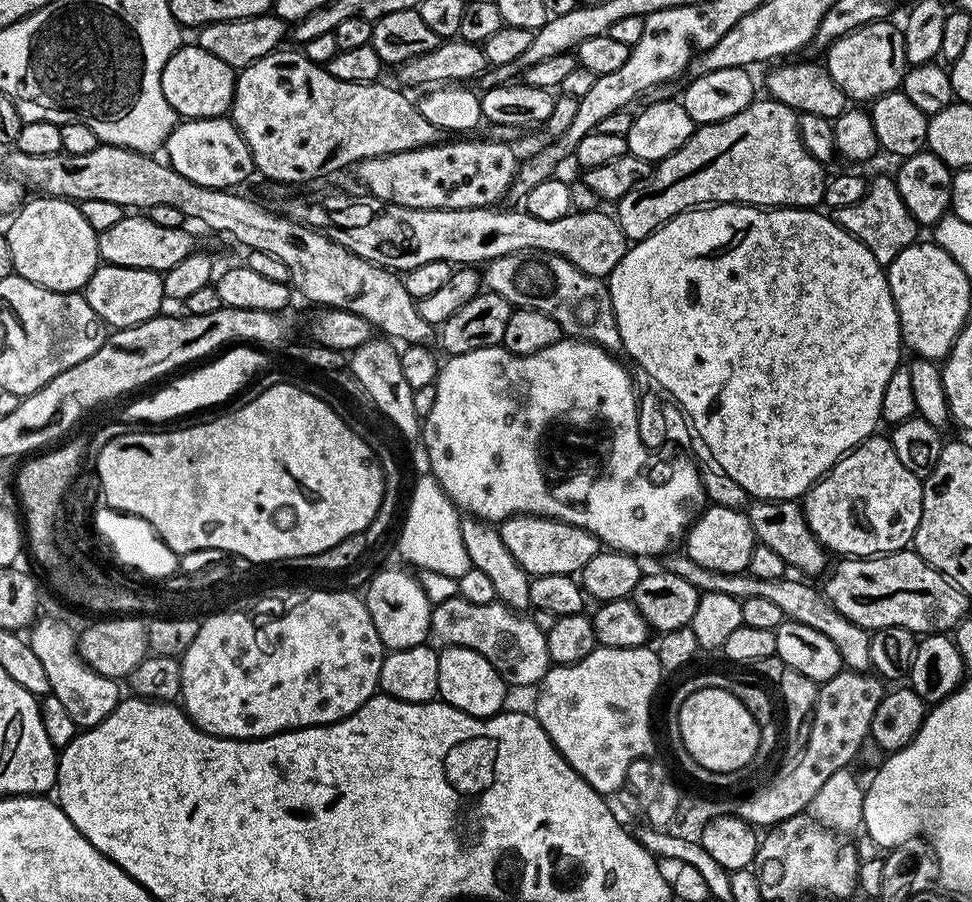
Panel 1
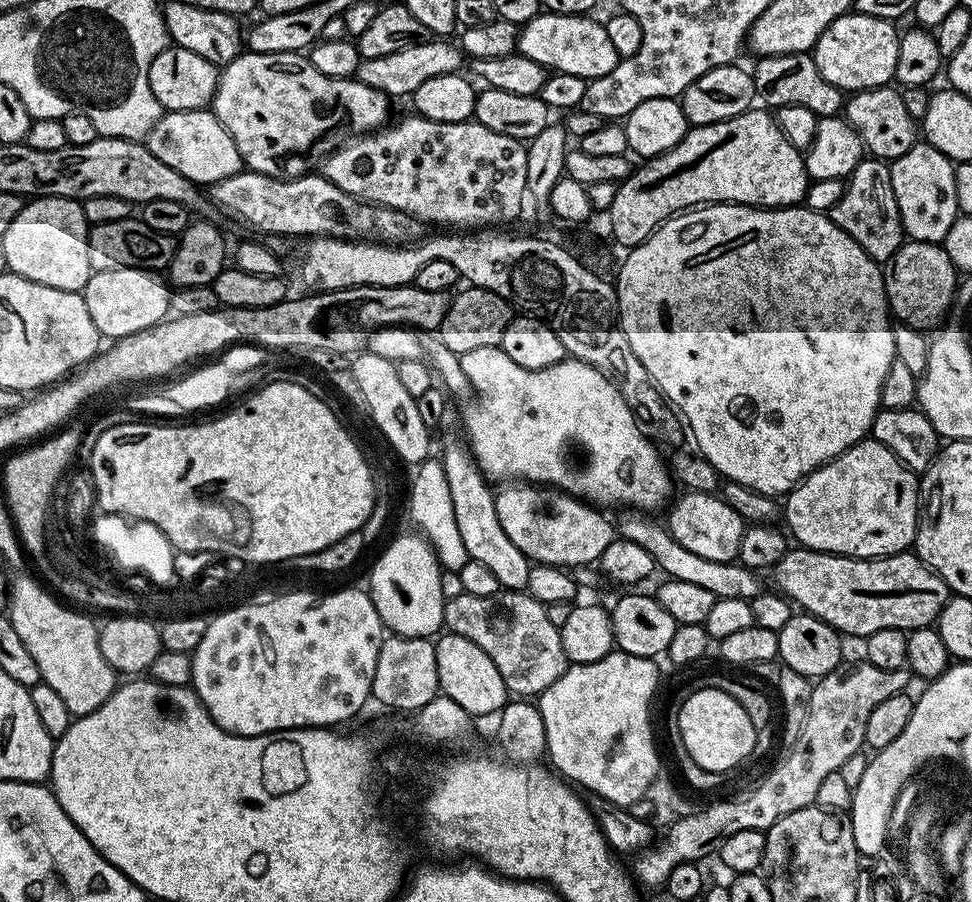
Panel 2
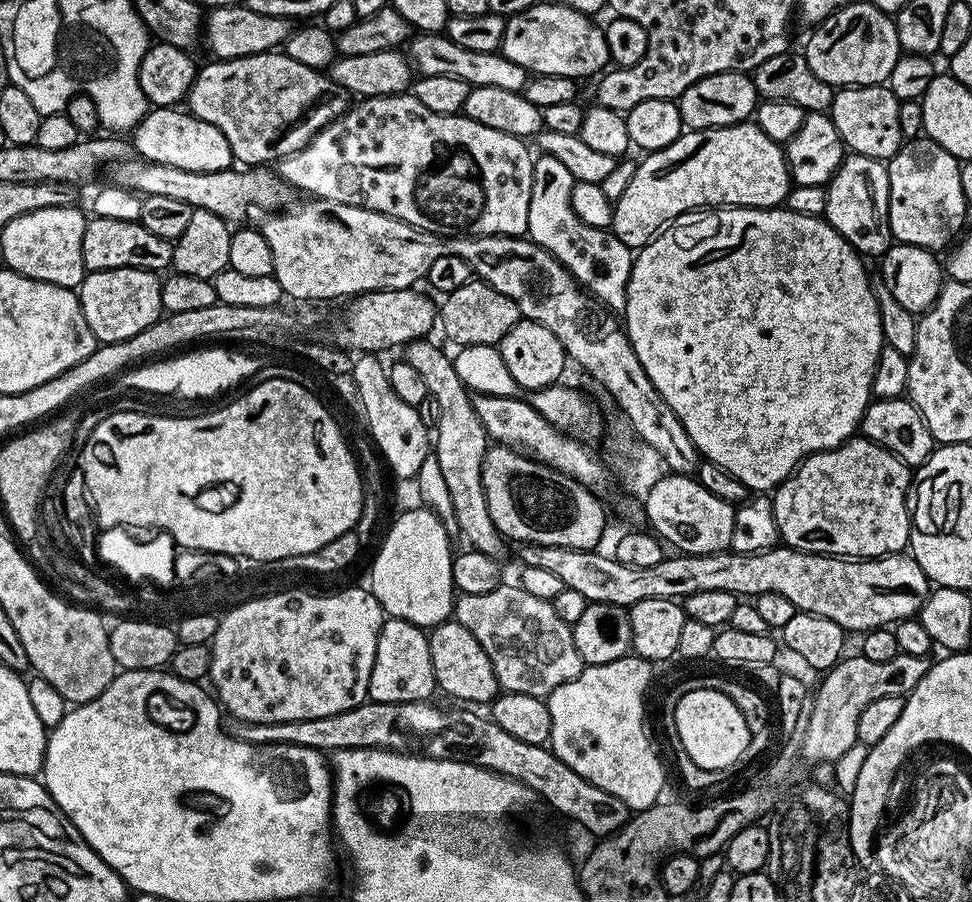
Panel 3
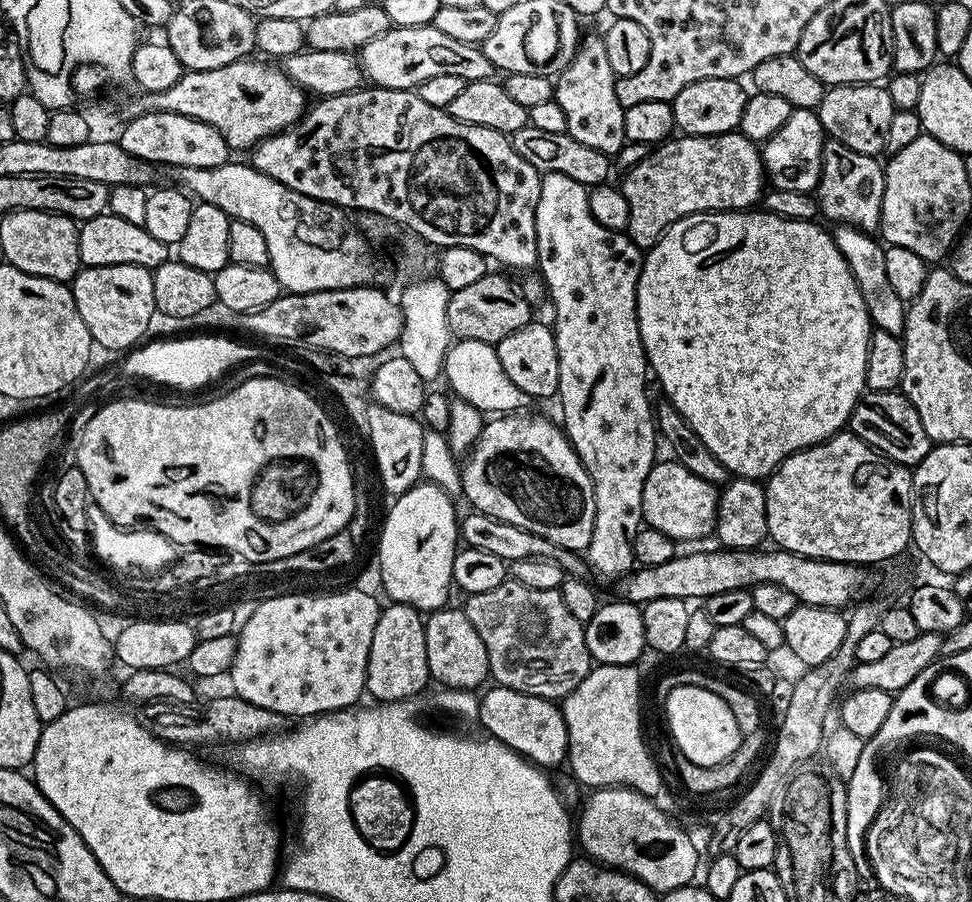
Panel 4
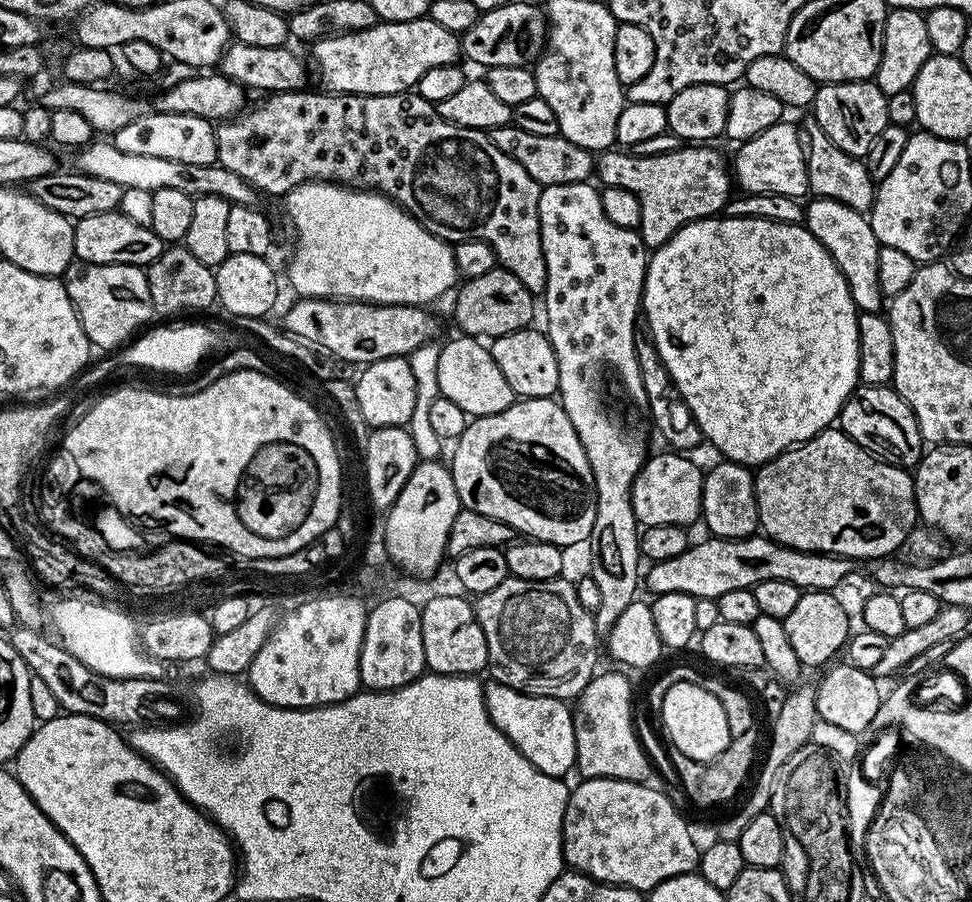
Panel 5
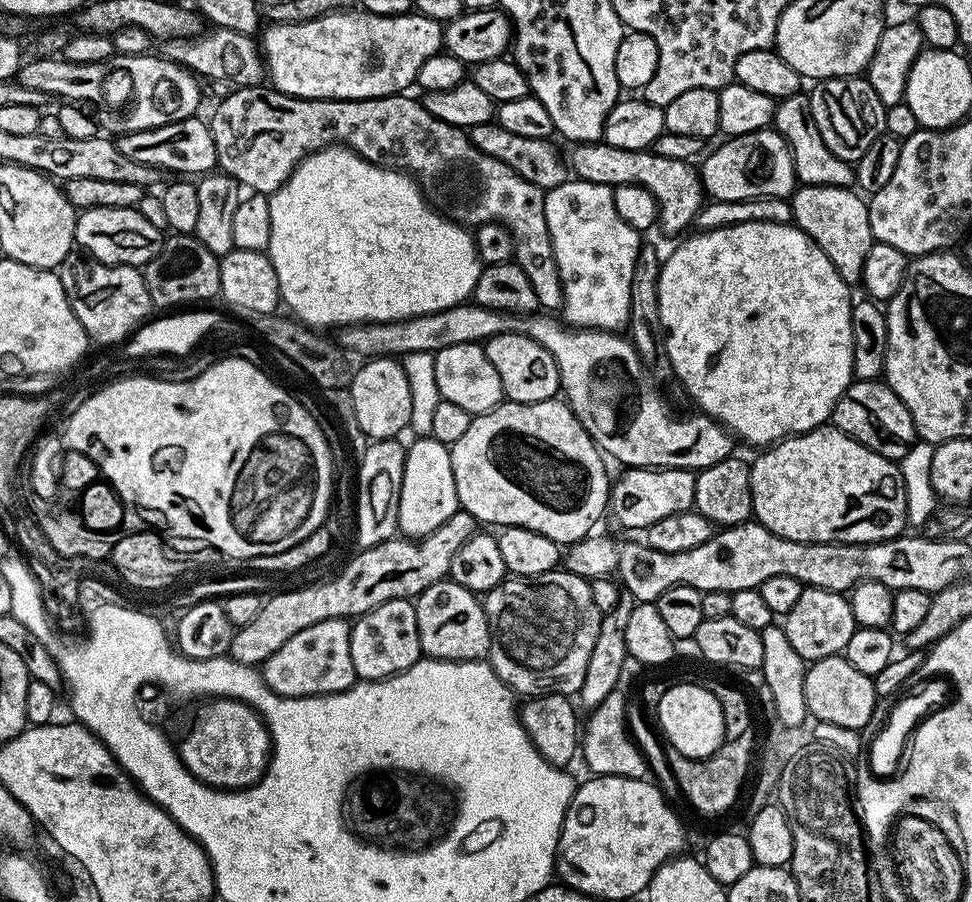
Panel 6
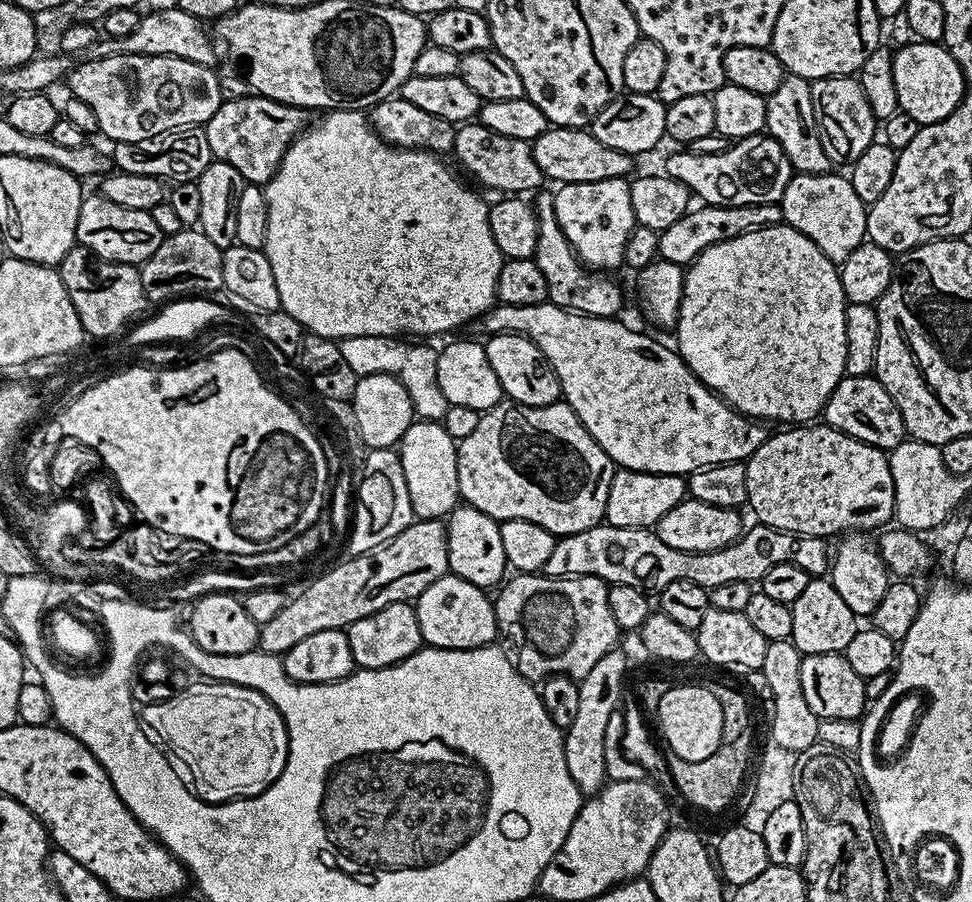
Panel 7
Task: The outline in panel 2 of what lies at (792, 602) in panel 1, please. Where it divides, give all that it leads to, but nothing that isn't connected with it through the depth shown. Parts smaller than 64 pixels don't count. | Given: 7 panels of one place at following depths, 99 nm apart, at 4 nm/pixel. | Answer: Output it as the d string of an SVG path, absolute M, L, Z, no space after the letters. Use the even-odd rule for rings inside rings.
M624 514L620 524L618 520L618 536L622 540L638 542L638 546L642 546L642 550L646 550L650 558L654 558L657 569L661 573L665 572L663 574L665 577L691 582L694 586L703 586L704 589L710 590L710 594L714 594L718 600L738 598L750 602L762 591L762 584L756 577L759 575L753 569L743 568L738 562L710 562L710 558L702 558L698 554L693 554L668 533L667 527L661 521L659 524L658 521L652 519L656 518L648 514Z

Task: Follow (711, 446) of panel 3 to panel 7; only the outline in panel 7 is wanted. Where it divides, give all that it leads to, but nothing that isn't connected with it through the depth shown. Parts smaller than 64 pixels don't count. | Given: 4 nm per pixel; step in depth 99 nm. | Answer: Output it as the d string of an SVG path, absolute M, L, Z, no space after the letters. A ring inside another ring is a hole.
M769 224L766 228L754 228L735 236L729 240L718 242L697 254L695 260L687 265L684 274L684 289L681 292L680 308L677 310L674 335L674 347L680 357L690 366L690 370L699 378L711 392L722 397L732 408L737 408L744 416L751 416L753 420L769 422L768 420L781 420L784 426L804 426L815 421L823 413L826 402L838 386L838 382L845 377L846 366L846 314L844 313L846 301L840 273L837 265L833 264L806 234L789 228L787 224Z

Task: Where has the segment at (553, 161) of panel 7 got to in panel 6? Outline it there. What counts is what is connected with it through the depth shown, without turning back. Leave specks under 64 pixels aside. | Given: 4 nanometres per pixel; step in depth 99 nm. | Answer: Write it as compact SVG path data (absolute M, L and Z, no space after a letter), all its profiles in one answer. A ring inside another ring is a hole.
M603 142L594 144L577 144L571 149L570 172L575 179L589 180L599 184L637 184L656 199L658 228L668 236L679 237L683 228L693 225L698 213L706 203L704 184L699 171L686 160L662 158L654 150L622 150Z

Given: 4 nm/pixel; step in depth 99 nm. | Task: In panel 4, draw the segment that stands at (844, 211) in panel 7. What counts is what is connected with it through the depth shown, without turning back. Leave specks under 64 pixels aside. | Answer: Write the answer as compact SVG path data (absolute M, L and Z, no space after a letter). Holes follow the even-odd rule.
M838 224L831 229L838 250L842 250L842 258L846 258L846 266L850 266L850 274L854 274L854 282L858 282L858 290L866 302L868 319L873 328L886 330L886 334L903 337L908 313L906 302L898 298L892 283L886 274L885 245L873 233L863 232L849 224Z

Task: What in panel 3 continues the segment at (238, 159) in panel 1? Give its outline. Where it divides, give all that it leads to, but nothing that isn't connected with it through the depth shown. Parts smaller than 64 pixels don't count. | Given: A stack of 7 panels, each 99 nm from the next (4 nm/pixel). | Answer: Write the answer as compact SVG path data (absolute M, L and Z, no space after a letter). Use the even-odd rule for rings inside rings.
M153 107L140 119L130 136L130 143L135 155L150 164L178 166L178 170L195 172L221 172L233 167L234 157L226 134L210 122L202 122L197 116L179 107Z

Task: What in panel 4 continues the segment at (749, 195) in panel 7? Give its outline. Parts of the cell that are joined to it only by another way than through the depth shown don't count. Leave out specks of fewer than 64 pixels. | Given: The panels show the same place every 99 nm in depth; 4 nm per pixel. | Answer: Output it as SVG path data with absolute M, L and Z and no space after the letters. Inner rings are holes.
M794 108L786 126L778 130L769 140L763 141L764 174L767 183L778 190L798 190L815 193L822 174L822 150L826 133L820 113L814 108Z

